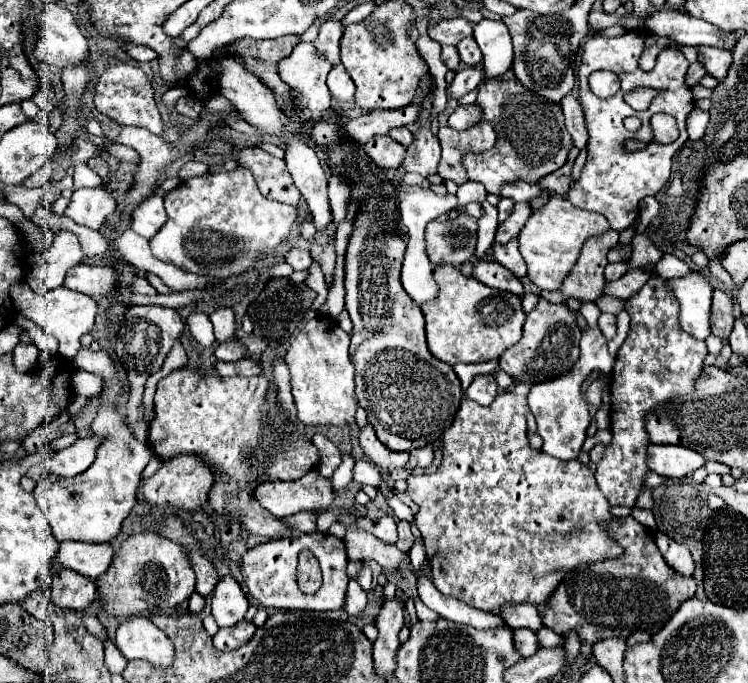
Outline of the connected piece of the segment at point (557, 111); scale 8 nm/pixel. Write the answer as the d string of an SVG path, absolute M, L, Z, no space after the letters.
M513 70L505 72L499 78L483 82L479 88L477 104L483 108L483 120L493 124L497 132L497 144L485 154L467 154L463 158L463 166L467 168L469 180L481 182L487 192L499 194L499 188L503 184L517 180L535 184L567 162L567 154L573 142L565 130L561 108L523 88Z

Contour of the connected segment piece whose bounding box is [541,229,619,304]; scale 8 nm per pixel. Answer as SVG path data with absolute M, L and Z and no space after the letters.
M610 229L599 238L589 238L581 250L581 256L573 272L565 278L563 286L555 292L541 292L547 302L565 304L567 298L593 302L603 294L605 278L603 270L607 266L607 252L619 243L619 232Z

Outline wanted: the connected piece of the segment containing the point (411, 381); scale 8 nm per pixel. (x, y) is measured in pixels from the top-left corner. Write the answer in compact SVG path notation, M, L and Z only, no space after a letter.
M333 108L329 116L315 120L309 126L309 134L315 144L327 152L329 166L351 184L351 200L357 202L357 214L353 218L353 234L345 252L345 310L353 322L351 334L351 362L355 366L355 392L359 398L359 406L365 408L369 424L375 428L377 438L395 452L411 452L415 448L423 448L433 444L443 436L443 432L451 426L455 412L459 410L463 390L453 368L429 354L427 338L425 338L425 318L421 308L407 296L401 286L399 274L403 264L403 254L407 246L407 238L399 232L399 212L397 212L397 190L389 178L389 174L369 162L365 158L363 146L349 146L349 142L337 142L337 134L341 134L343 126L343 110Z

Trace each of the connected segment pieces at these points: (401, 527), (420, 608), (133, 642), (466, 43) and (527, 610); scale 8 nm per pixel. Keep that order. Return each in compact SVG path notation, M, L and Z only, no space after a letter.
M399 520L397 522L397 530L399 530L399 540L397 540L397 548L403 552L409 552L413 546L413 534L411 534L411 524L407 520Z
M415 598L415 610L417 610L417 618L419 618L419 620L429 620L429 622L433 622L433 620L441 620L441 616L439 616L437 612L429 610L419 598Z
M145 616L123 620L115 634L115 646L127 660L147 660L157 666L173 662L171 640Z
M463 38L459 44L457 44L457 50L459 50L459 56L461 56L461 62L467 64L467 66L477 66L481 62L481 50L477 46L477 42L473 42L473 38Z
M519 604L519 606L511 606L511 608L507 606L505 610L501 610L501 616L513 628L529 628L533 632L543 628L543 618L541 618L539 610L529 604Z

